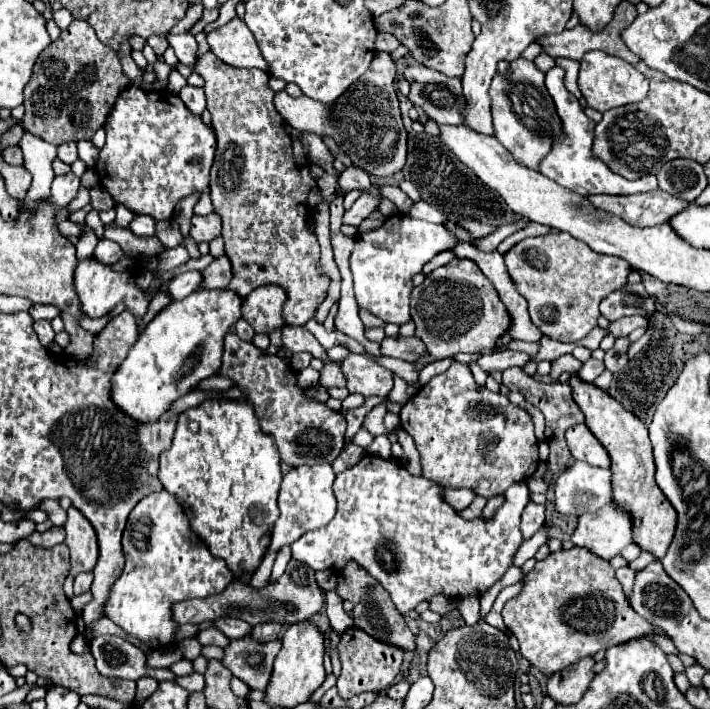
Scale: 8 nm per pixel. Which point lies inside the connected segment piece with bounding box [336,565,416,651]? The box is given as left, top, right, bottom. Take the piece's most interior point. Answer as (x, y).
(374, 613)

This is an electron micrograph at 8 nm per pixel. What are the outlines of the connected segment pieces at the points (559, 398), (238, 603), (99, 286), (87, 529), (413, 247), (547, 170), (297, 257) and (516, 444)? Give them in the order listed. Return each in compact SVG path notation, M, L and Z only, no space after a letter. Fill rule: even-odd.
M510 367L510 369L506 369L506 371L502 373L502 381L504 381L504 385L506 385L508 389L520 391L528 403L532 403L534 407L538 407L538 409L544 413L544 417L546 417L546 439L550 441L548 465L550 465L550 469L552 469L554 473L566 469L566 465L568 465L568 461L570 461L572 457L570 457L570 451L566 449L564 433L566 433L566 429L568 429L570 425L576 425L576 423L582 423L582 421L584 421L584 417L582 417L578 405L576 405L574 399L572 399L572 389L570 389L570 385L568 385L568 383L540 383L540 381L536 381L534 377L526 375L520 367Z
M290 559L286 573L274 585L266 585L264 589L256 591L256 589L250 589L250 585L246 585L246 583L234 581L218 595L210 595L206 599L178 601L176 605L172 605L172 619L178 621L180 625L184 625L184 623L198 625L202 621L214 621L220 617L238 617L250 625L268 623L268 621L292 625L292 623L310 619L322 607L324 607L324 593L314 579L314 569L310 569L308 565L302 565L300 561Z
M92 257L84 259L78 263L76 273L74 273L74 287L78 293L78 301L80 301L80 311L88 317L104 317L108 315L118 303L124 303L126 310L130 311L135 317L142 317L148 309L150 303L150 295L146 295L142 289L138 289L134 285L134 271L124 271L124 273L116 273L112 271L110 265L104 265Z
M74 507L68 509L68 521L64 529L66 529L64 543L68 545L70 559L72 559L72 569L64 583L64 591L68 597L72 597L74 577L78 573L92 571L98 561L98 543L96 543L96 531L90 525L90 521L86 521L86 517L82 517L82 513L78 513L78 509Z
M404 213L390 215L380 229L358 235L350 267L354 275L354 293L360 307L368 309L386 323L410 321L410 293L414 289L412 277L438 253L450 251L460 241L444 227L414 219Z
M552 67L546 73L546 89L552 95L558 117L562 121L562 135L558 139L554 139L550 153L540 161L540 173L544 177L556 181L558 185L562 185L570 191L580 193L580 195L598 195L598 193L634 195L634 193L644 193L644 191L652 191L658 187L654 175L646 175L646 177L628 181L624 177L618 177L616 173L610 173L606 163L592 155L594 125L596 123L584 115L584 111L578 105L578 99L572 93L568 93L568 89L564 87L564 69L562 67Z
M212 51L202 55L194 71L204 77L206 109L212 115L216 133L216 157L210 169L210 197L214 211L222 217L222 239L226 257L232 263L232 281L226 289L246 299L262 285L278 285L286 291L282 317L288 325L306 325L314 317L320 303L326 299L330 277L320 267L320 245L308 229L310 213L322 201L320 189L309 173L308 157L302 147L302 131L286 125L274 105L274 91L268 87L268 75L260 69L236 69L220 61Z
M452 363L446 373L434 375L428 385L410 397L400 411L400 425L416 443L422 461L422 475L426 479L454 489L468 487L478 497L490 499L502 495L510 485L532 477L540 463L532 415L522 407L512 405L506 395L476 385L466 363Z

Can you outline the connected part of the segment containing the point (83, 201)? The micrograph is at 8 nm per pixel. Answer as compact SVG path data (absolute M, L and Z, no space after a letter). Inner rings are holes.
M84 187L78 191L78 195L74 197L74 201L70 201L70 207L68 207L70 213L74 213L74 211L78 211L78 209L82 209L82 207L86 207L86 205L90 203L88 191L90 191L90 189L84 189Z

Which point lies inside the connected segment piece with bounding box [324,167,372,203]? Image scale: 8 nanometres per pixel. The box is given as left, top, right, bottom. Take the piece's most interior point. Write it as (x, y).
(352, 178)

